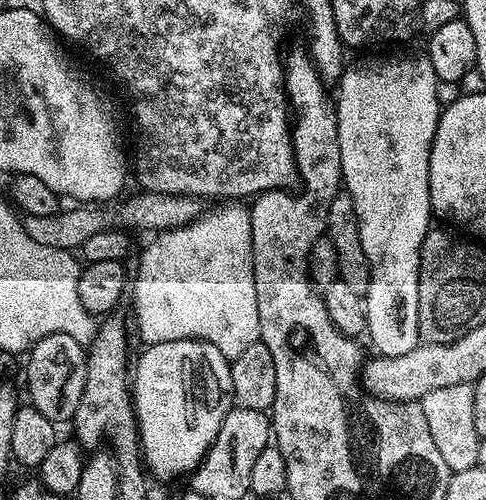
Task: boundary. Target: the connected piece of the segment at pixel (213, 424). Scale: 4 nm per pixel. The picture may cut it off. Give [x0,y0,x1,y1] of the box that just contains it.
[134,338,234,478]

